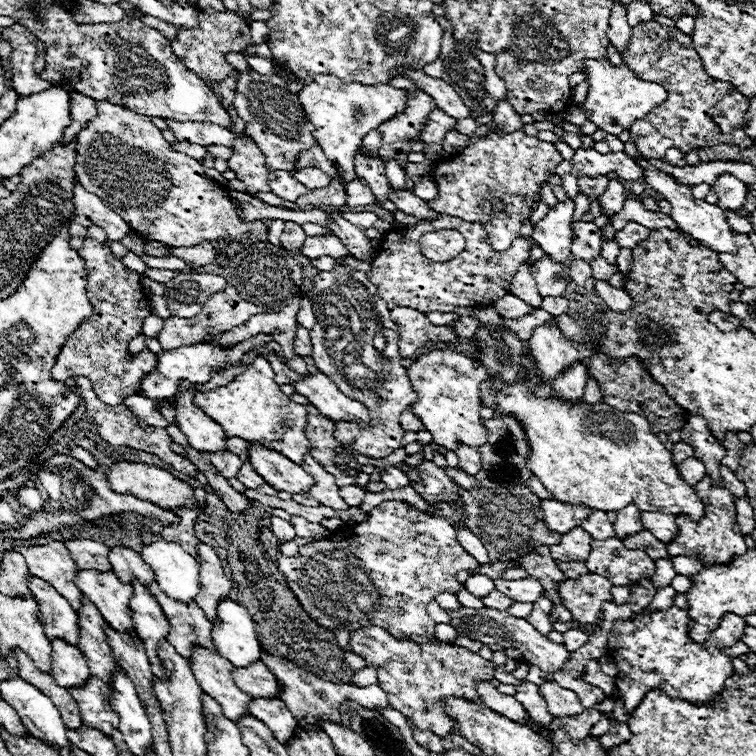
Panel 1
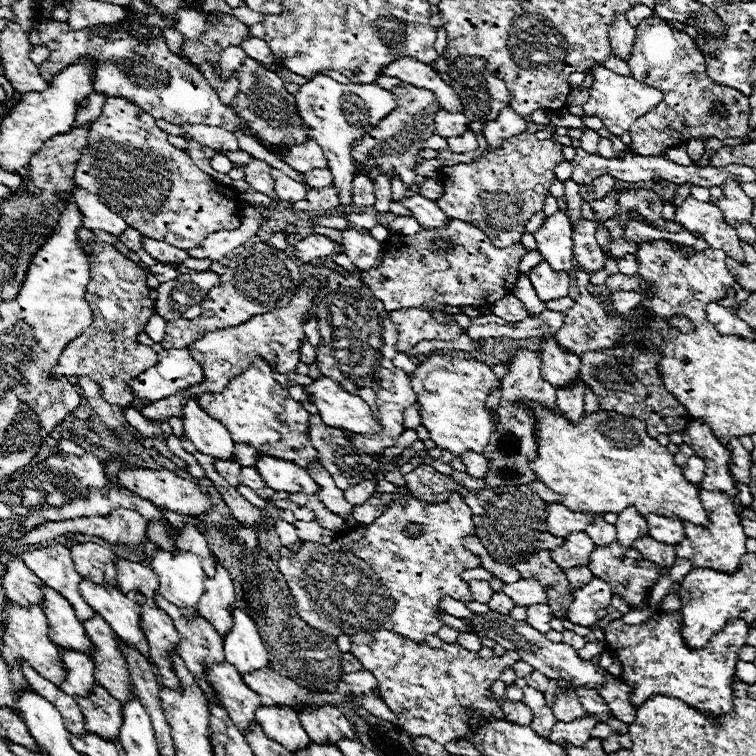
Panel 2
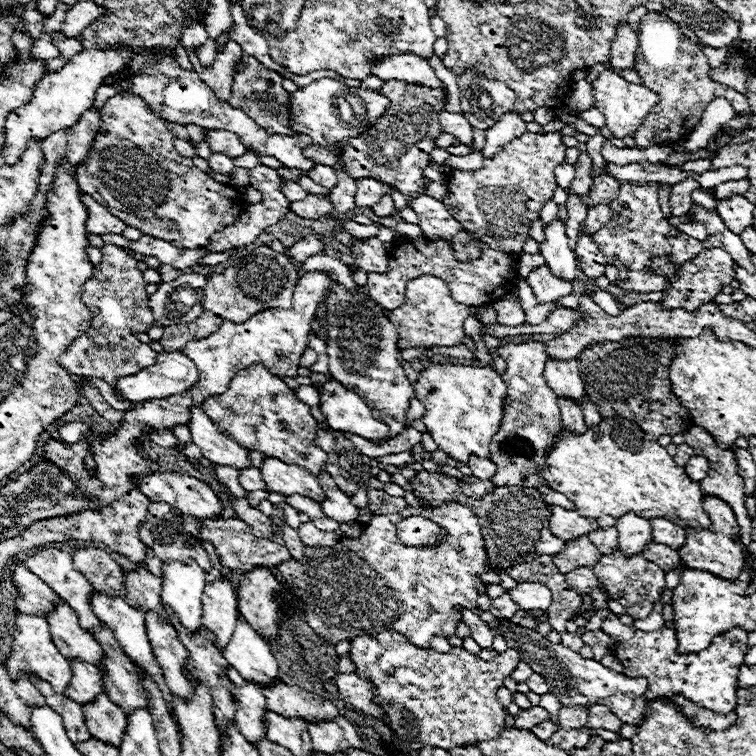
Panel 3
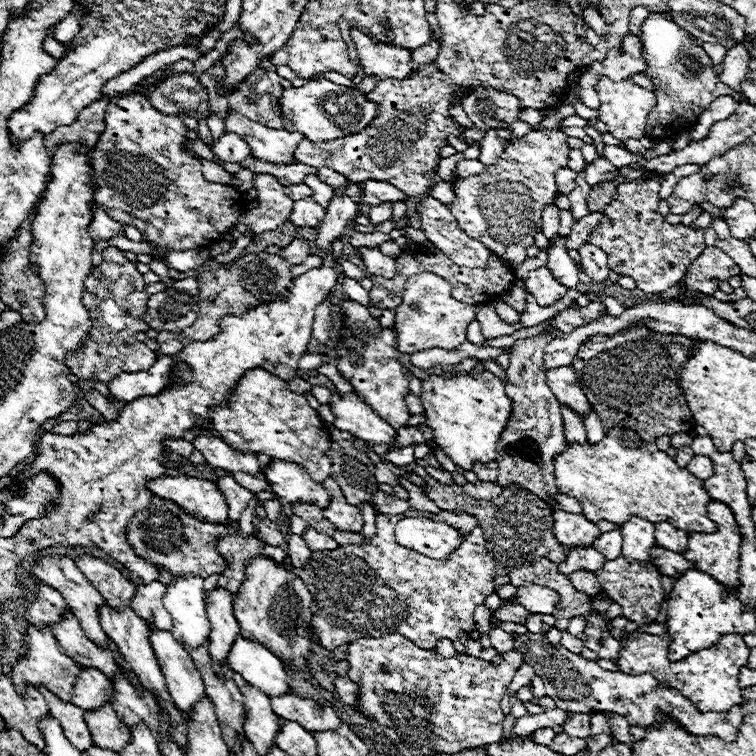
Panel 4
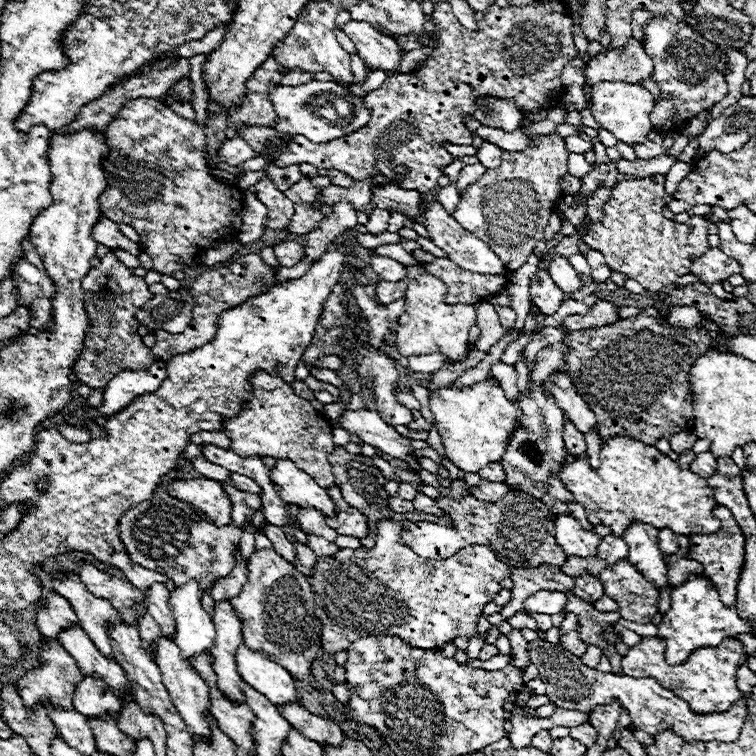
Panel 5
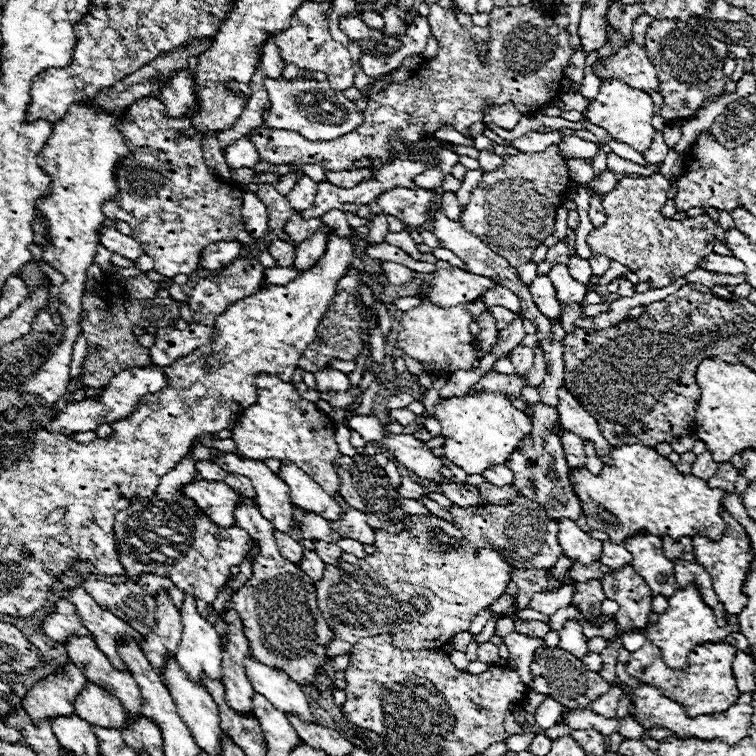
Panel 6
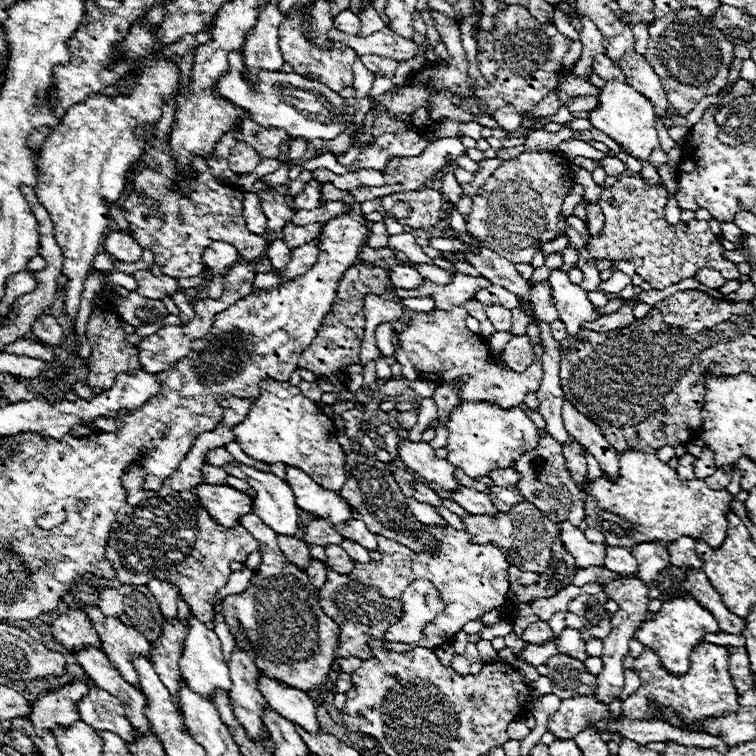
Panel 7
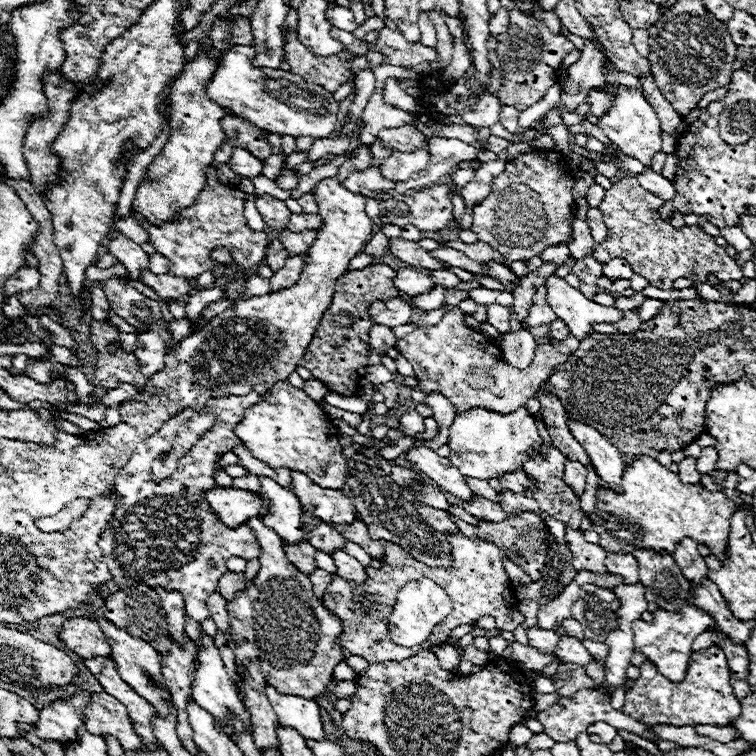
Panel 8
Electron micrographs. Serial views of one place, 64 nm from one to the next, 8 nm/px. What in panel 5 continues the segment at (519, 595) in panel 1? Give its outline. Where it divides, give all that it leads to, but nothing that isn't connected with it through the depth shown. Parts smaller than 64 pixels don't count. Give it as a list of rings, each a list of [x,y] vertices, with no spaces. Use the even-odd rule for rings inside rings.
[[[538,590],[534,592],[526,602],[524,608],[528,612],[538,612],[538,614],[556,614],[558,610],[562,610],[568,602],[568,596],[564,592],[546,592],[546,590]]]

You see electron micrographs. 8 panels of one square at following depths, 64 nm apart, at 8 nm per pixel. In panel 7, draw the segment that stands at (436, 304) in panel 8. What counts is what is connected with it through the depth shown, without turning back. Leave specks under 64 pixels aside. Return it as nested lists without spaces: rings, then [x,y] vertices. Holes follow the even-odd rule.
[[[424,296],[424,298],[406,298],[406,300],[402,300],[402,306],[406,310],[416,310],[416,312],[430,312],[430,310],[436,308],[434,298],[428,298],[428,296]]]

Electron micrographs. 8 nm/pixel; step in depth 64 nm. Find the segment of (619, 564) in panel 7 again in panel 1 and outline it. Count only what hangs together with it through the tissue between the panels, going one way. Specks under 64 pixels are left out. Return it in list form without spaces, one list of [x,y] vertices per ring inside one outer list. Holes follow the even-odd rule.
[[[592,510],[590,516],[584,520],[582,528],[584,528],[594,540],[606,540],[606,538],[614,538],[614,536],[616,536],[612,522],[608,522],[606,512],[602,512],[602,510]]]

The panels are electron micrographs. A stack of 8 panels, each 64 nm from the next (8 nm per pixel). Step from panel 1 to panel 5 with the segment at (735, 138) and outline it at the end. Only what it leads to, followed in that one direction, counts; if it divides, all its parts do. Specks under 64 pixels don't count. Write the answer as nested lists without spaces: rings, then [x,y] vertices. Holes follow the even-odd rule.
[[[652,18],[644,26],[642,44],[654,62],[652,80],[662,92],[662,100],[654,106],[654,112],[650,116],[654,130],[670,130],[670,122],[686,122],[688,118],[696,116],[704,108],[710,108],[712,102],[720,102],[728,94],[728,84],[724,80],[724,74],[720,72],[720,46],[700,38],[700,34],[692,30],[692,26],[668,18]]]

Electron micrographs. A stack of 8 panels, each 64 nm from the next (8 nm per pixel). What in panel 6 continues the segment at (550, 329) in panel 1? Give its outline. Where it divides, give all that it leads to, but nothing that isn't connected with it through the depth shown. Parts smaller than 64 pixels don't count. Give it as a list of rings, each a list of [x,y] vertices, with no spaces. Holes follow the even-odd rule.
[[[562,386],[558,390],[558,414],[562,428],[568,428],[570,432],[576,432],[582,440],[588,440],[596,444],[596,456],[600,456],[602,464],[608,464],[608,448],[612,448],[600,434],[600,426],[596,420],[578,404],[578,400]]]

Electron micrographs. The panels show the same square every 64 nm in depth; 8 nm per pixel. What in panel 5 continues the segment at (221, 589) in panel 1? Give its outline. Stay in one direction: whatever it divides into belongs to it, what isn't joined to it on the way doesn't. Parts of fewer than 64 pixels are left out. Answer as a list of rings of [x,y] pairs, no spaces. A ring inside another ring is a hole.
[[[228,600],[214,606],[212,622],[216,624],[214,672],[218,676],[218,688],[224,692],[224,696],[228,696],[228,700],[240,704],[246,700],[244,690],[240,688],[242,676],[236,664],[236,650],[240,644],[244,644],[242,624]]]

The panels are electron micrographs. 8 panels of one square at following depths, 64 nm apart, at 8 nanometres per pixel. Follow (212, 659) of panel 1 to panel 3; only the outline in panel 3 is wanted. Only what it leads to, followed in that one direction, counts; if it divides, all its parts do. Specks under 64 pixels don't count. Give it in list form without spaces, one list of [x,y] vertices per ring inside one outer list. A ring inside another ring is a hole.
[[[234,668],[228,670],[228,678],[232,682],[232,694],[238,702],[236,728],[240,728],[246,740],[256,744],[256,740],[266,738],[268,730],[268,724],[264,724],[264,712],[268,710],[266,698],[258,686],[248,684]]]

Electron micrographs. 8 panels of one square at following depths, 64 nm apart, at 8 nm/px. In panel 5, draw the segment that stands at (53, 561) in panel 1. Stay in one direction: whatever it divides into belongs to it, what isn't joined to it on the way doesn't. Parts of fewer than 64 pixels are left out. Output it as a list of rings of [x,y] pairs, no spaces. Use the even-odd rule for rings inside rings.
[[[54,576],[54,588],[60,596],[64,596],[78,620],[80,626],[84,628],[84,632],[88,632],[90,640],[96,644],[96,648],[100,648],[100,652],[104,652],[104,656],[114,656],[112,654],[112,646],[110,646],[110,636],[108,636],[108,624],[120,624],[120,614],[112,608],[112,604],[108,604],[108,600],[100,600],[94,594],[90,594],[86,590],[86,586],[72,576]]]

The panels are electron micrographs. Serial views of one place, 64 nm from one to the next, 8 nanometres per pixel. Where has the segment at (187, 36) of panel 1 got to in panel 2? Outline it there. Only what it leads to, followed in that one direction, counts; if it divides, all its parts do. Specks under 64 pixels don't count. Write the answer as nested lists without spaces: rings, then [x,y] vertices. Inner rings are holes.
[[[226,14],[222,24],[214,24],[206,28],[206,34],[198,42],[184,40],[182,52],[194,64],[200,66],[204,60],[210,60],[212,66],[218,64],[220,52],[228,46],[240,46],[242,38],[248,36],[248,26]]]

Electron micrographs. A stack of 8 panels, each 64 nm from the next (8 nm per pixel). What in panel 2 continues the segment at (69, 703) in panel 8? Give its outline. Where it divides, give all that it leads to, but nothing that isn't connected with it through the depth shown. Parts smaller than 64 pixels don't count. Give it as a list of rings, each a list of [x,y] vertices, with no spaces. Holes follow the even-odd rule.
[[[8,602],[4,614],[6,614],[6,620],[4,620],[2,656],[4,656],[4,660],[8,660],[8,666],[22,664],[22,660],[28,660],[28,664],[32,664],[32,668],[36,668],[36,672],[40,672],[40,676],[52,680],[52,684],[56,684],[60,688],[60,684],[66,678],[66,670],[62,666],[56,644],[48,638],[48,622],[46,622],[42,608],[34,606],[30,610],[24,610],[24,608]]]

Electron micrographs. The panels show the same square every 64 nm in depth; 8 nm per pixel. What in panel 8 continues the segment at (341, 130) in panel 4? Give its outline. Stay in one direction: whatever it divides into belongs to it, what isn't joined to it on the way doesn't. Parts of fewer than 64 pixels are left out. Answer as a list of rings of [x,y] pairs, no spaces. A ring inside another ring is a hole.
[[[234,46],[230,48],[212,80],[206,84],[206,94],[210,100],[228,108],[228,114],[240,116],[250,124],[256,124],[262,130],[276,134],[292,134],[292,136],[312,136],[312,138],[328,138],[334,130],[338,130],[338,102],[332,94],[316,84],[308,84],[300,76],[280,70],[254,66],[252,58],[256,50],[252,46]]]

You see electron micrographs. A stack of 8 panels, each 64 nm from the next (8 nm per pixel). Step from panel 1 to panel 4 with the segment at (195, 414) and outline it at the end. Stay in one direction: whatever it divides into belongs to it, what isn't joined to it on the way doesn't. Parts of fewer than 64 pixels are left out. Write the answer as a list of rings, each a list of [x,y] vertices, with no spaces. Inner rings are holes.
[[[198,436],[194,442],[196,450],[204,454],[208,464],[230,470],[230,472],[252,472],[254,476],[260,472],[262,466],[258,464],[258,458],[254,454],[242,454],[230,448],[224,440],[214,438],[214,436]]]

